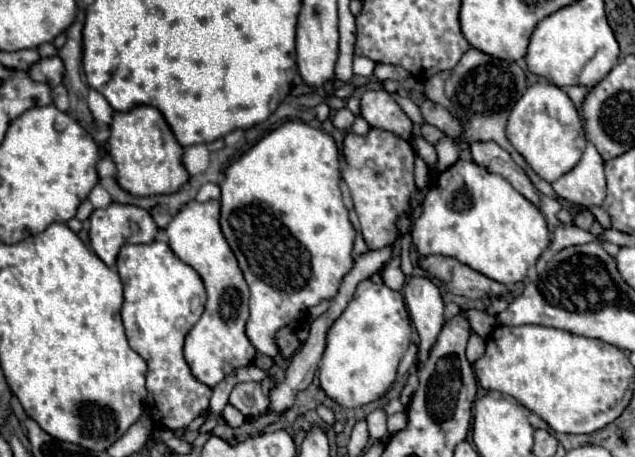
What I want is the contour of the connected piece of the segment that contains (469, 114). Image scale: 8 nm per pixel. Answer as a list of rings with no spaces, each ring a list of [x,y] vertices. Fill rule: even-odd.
[[[469,48],[463,58],[459,60],[459,64],[453,70],[447,72],[439,72],[435,76],[431,76],[425,84],[425,96],[437,104],[441,104],[443,108],[447,108],[455,118],[461,120],[463,124],[463,134],[459,138],[451,138],[451,136],[443,136],[439,140],[439,144],[435,144],[435,152],[437,152],[437,162],[433,168],[429,168],[429,180],[435,180],[437,174],[445,172],[447,168],[451,168],[451,164],[455,164],[459,160],[461,150],[469,148],[469,144],[473,142],[495,142],[501,148],[505,148],[513,160],[527,172],[527,176],[531,178],[533,186],[543,192],[545,196],[555,198],[555,192],[551,188],[549,182],[545,182],[543,178],[539,178],[525,162],[525,158],[515,152],[515,148],[511,146],[511,142],[505,136],[505,124],[507,124],[507,116],[513,108],[513,104],[517,102],[517,98],[525,92],[527,84],[525,84],[525,74],[523,70],[515,64],[515,62],[505,62],[499,58],[491,58],[475,48]]]

